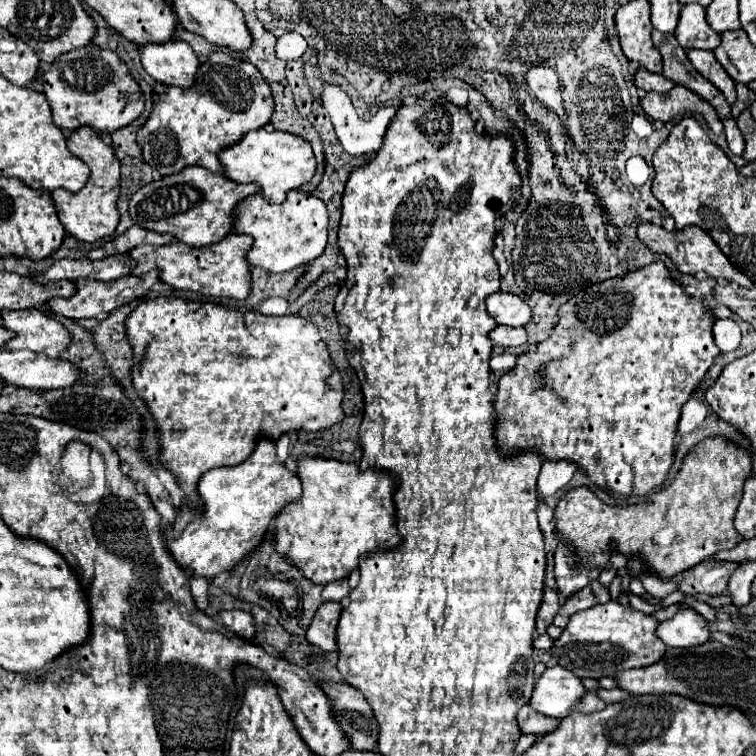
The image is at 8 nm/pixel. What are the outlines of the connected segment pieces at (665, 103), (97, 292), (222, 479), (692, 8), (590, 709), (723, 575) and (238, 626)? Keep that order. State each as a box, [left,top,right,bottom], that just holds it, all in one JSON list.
[[640,85,722,135],[48,275,154,319],[164,437,300,579],[674,3,720,49],[578,691,606,713],[674,561,738,595],[218,611,254,641]]

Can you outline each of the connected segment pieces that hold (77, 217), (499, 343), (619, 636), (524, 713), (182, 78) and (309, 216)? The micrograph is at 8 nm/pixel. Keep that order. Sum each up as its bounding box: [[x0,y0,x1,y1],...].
[[52,127,120,241],[490,325,528,347],[550,599,668,677],[518,705,558,735],[138,41,198,87],[232,191,328,273]]

